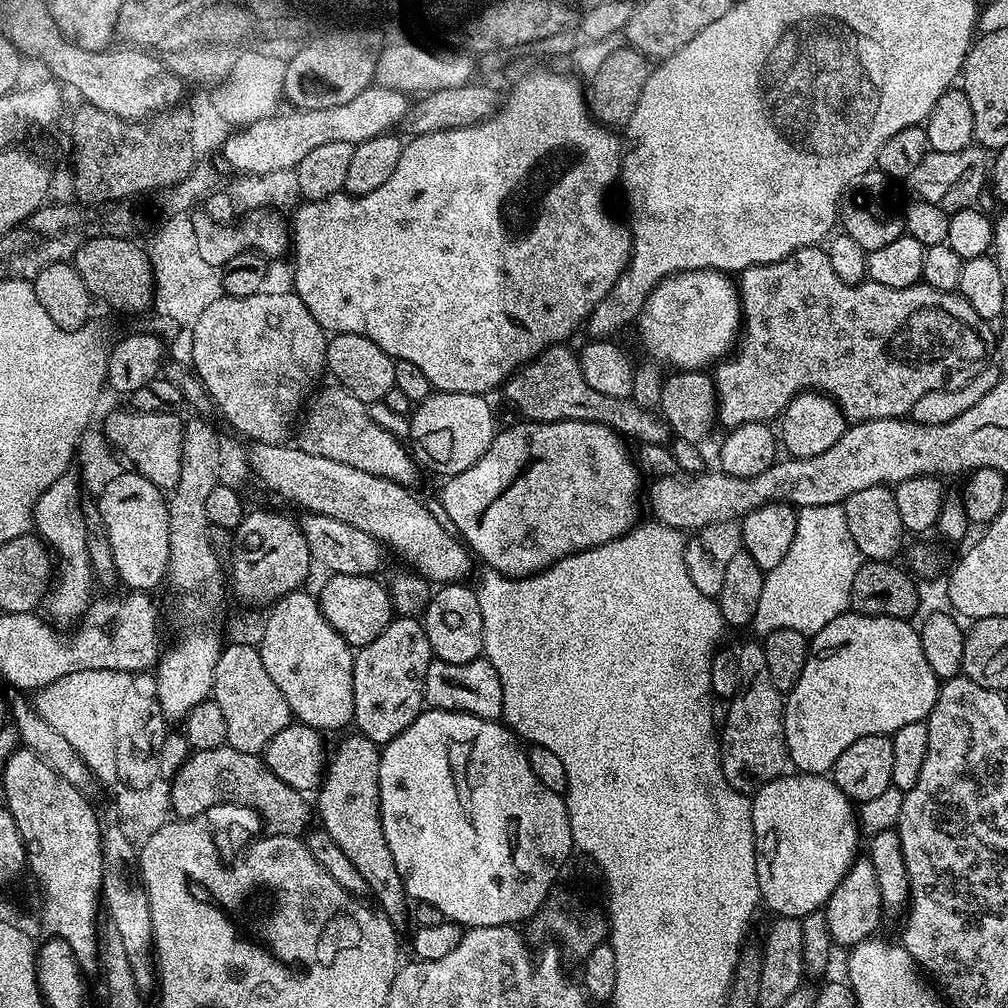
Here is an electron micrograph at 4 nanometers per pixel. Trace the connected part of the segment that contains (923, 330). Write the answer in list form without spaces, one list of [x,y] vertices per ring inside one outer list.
[[[813,246],[811,248],[799,248],[791,252],[786,258],[782,258],[778,262],[770,262],[769,264],[759,264],[758,266],[750,266],[745,272],[739,273],[738,287],[740,290],[740,311],[742,313],[742,335],[734,349],[727,358],[719,361],[714,368],[714,381],[716,383],[716,415],[721,425],[725,424],[725,429],[731,430],[742,426],[746,422],[772,422],[783,413],[788,407],[789,402],[794,397],[799,396],[802,392],[822,392],[826,396],[832,397],[844,412],[845,417],[849,421],[859,422],[862,420],[877,420],[878,418],[894,418],[895,416],[904,418],[909,415],[914,406],[914,402],[918,402],[918,398],[922,398],[922,394],[930,394],[931,392],[945,392],[947,388],[961,388],[966,382],[970,382],[970,378],[974,378],[983,368],[989,367],[990,361],[994,356],[994,328],[989,321],[978,318],[978,314],[974,311],[974,306],[970,306],[970,302],[966,302],[966,298],[956,292],[943,292],[942,290],[934,290],[928,284],[923,282],[910,286],[909,288],[891,288],[890,286],[882,286],[875,284],[873,280],[865,279],[858,284],[844,282],[842,278],[838,278],[838,274],[834,274],[834,266],[830,266],[830,258],[827,251],[823,247]]]

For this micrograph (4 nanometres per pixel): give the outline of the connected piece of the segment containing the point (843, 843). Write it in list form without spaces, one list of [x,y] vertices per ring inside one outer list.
[[[785,774],[756,789],[751,801],[761,901],[766,908],[768,904],[776,916],[802,918],[821,911],[858,858],[856,847],[860,844],[860,832],[852,813],[853,801],[848,800],[836,783],[824,774]]]

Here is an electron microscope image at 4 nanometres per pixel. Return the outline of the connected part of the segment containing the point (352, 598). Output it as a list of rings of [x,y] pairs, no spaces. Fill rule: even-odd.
[[[332,574],[327,577],[329,580],[321,586],[318,591],[320,601],[320,613],[342,634],[342,638],[353,649],[359,650],[374,642],[382,630],[394,618],[392,598],[388,589],[382,583],[379,584],[372,576],[351,576],[350,574]]]

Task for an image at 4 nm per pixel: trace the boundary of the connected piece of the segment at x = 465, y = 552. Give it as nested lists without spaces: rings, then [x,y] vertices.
[[[256,442],[248,452],[249,466],[270,491],[277,492],[284,500],[293,500],[304,512],[326,514],[338,518],[338,522],[358,526],[358,530],[373,536],[385,549],[392,551],[393,548],[433,585],[458,584],[469,579],[473,553],[445,527],[439,515],[436,517],[422,501],[412,497],[411,487],[366,474],[366,470],[354,470],[354,466],[346,466],[346,462],[334,462],[334,458],[322,458],[298,446],[288,446],[284,442]]]

